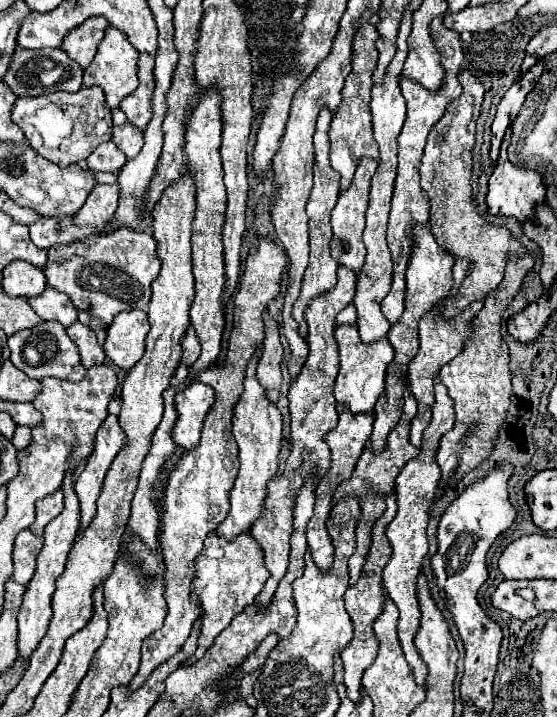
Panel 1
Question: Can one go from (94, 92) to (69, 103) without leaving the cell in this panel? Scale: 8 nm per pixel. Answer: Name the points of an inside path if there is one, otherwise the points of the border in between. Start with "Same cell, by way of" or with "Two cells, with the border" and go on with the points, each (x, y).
Same cell, by way of (81, 101)

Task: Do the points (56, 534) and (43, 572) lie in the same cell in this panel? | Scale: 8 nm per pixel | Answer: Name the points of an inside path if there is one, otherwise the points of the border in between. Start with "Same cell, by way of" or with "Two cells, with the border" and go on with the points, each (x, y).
Same cell, by way of (51, 543)

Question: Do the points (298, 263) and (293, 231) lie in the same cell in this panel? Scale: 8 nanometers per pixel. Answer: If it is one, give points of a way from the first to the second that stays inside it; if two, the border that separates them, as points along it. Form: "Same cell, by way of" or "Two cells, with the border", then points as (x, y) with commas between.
Same cell, by way of (300, 247)

